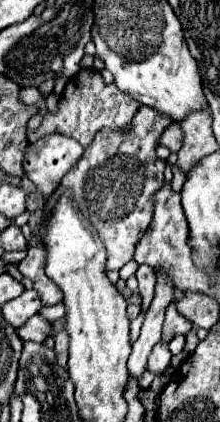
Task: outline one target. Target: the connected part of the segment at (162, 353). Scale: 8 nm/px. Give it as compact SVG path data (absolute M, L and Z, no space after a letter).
M159 342L159 344L153 348L151 356L149 356L149 370L155 372L155 374L161 374L161 372L169 366L169 362L171 362L169 346L167 346L165 342Z

